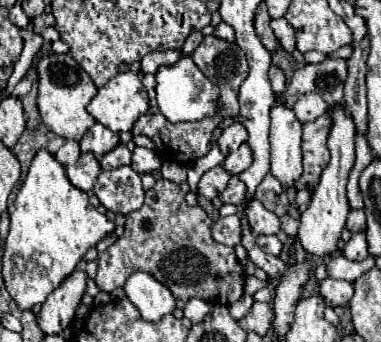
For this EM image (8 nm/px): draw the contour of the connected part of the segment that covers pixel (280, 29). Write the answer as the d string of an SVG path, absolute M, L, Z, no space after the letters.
M280 17L280 19L272 19L272 21L270 21L270 27L274 29L274 35L278 37L280 45L290 53L290 51L296 47L294 27L292 27L284 17Z

